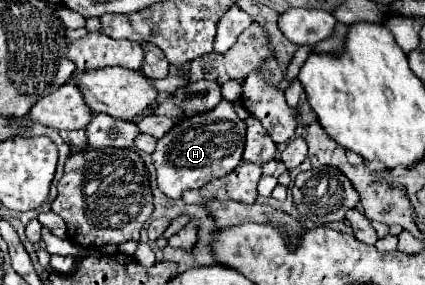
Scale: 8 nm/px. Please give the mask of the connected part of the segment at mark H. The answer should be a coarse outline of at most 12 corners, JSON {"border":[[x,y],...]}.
{"border":[[220,105],[158,139],[170,199],[242,161],[246,127]]}

